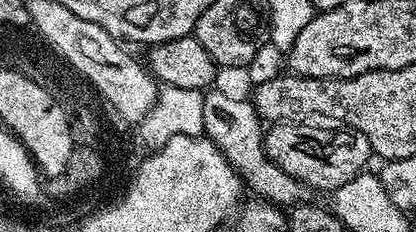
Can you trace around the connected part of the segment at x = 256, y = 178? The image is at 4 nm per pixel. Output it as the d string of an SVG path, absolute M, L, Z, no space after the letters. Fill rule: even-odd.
M216 90L208 91L203 97L202 124L204 135L222 152L243 179L244 185L256 193L256 197L281 208L291 208L310 199L310 189L303 182L289 176L268 159L262 146L263 122L250 99L230 99Z

